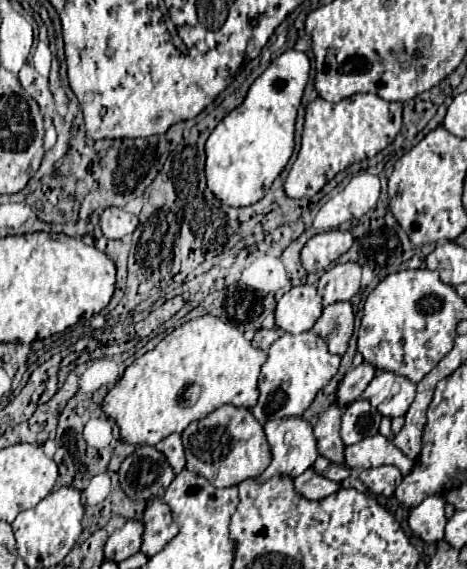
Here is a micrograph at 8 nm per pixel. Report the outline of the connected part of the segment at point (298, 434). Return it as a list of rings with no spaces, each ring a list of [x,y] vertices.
[[[303,416],[271,418],[263,424],[263,428],[265,428],[271,452],[273,452],[273,460],[271,460],[269,468],[259,476],[259,480],[267,480],[277,474],[289,474],[295,478],[313,466],[313,462],[319,456],[319,450],[317,450],[317,440],[313,436],[313,426],[309,420],[305,420]]]

